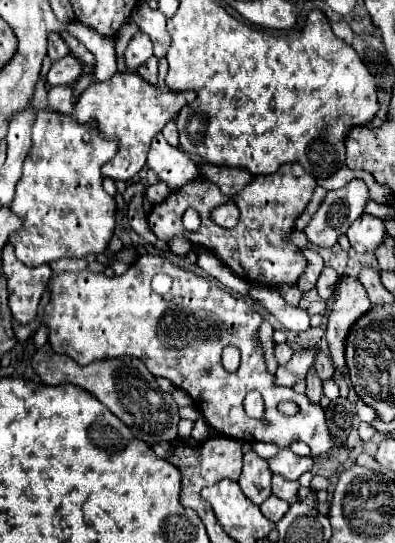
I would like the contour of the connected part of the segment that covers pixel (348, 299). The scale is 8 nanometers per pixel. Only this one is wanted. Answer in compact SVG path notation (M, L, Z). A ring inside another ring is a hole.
M341 276L333 290L333 308L329 312L327 322L327 344L333 356L333 366L339 372L345 372L345 356L343 356L343 340L345 332L349 332L349 324L363 316L365 310L371 308L365 286L353 276Z

